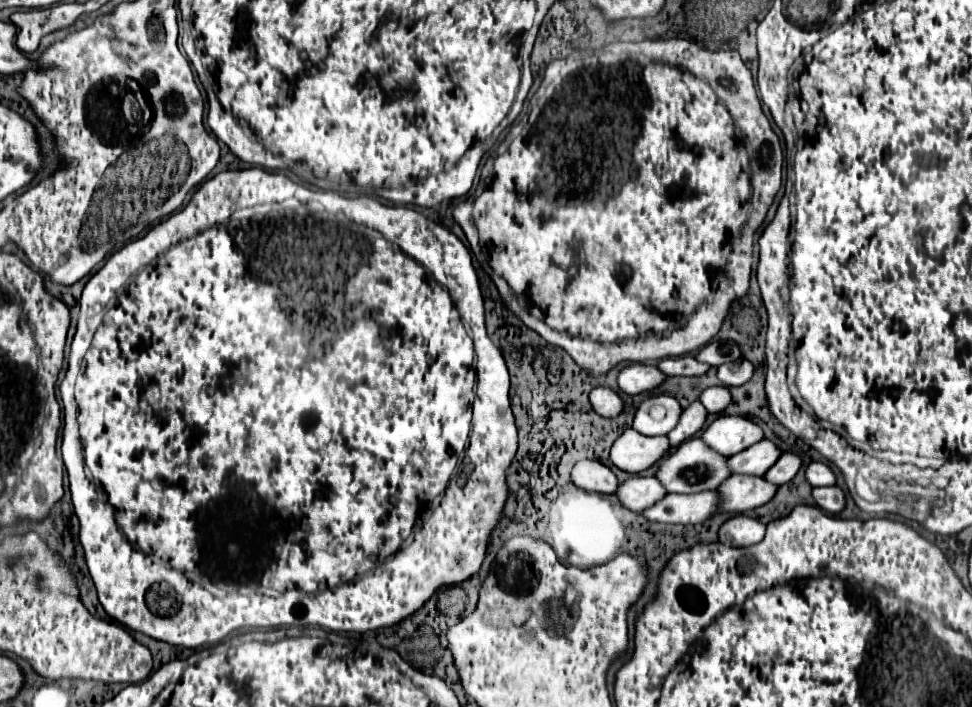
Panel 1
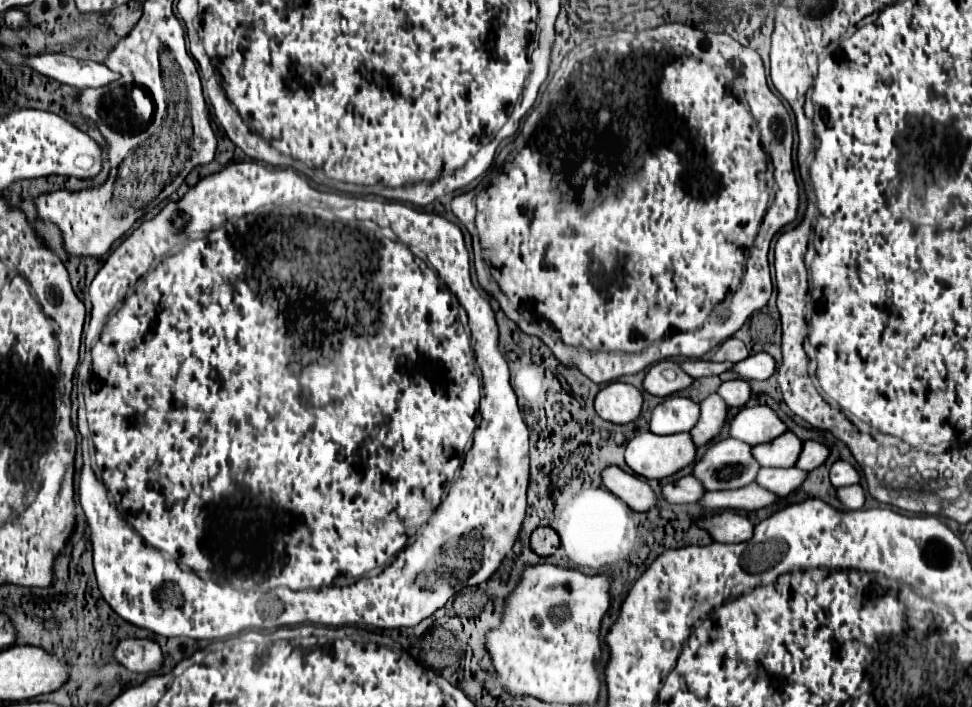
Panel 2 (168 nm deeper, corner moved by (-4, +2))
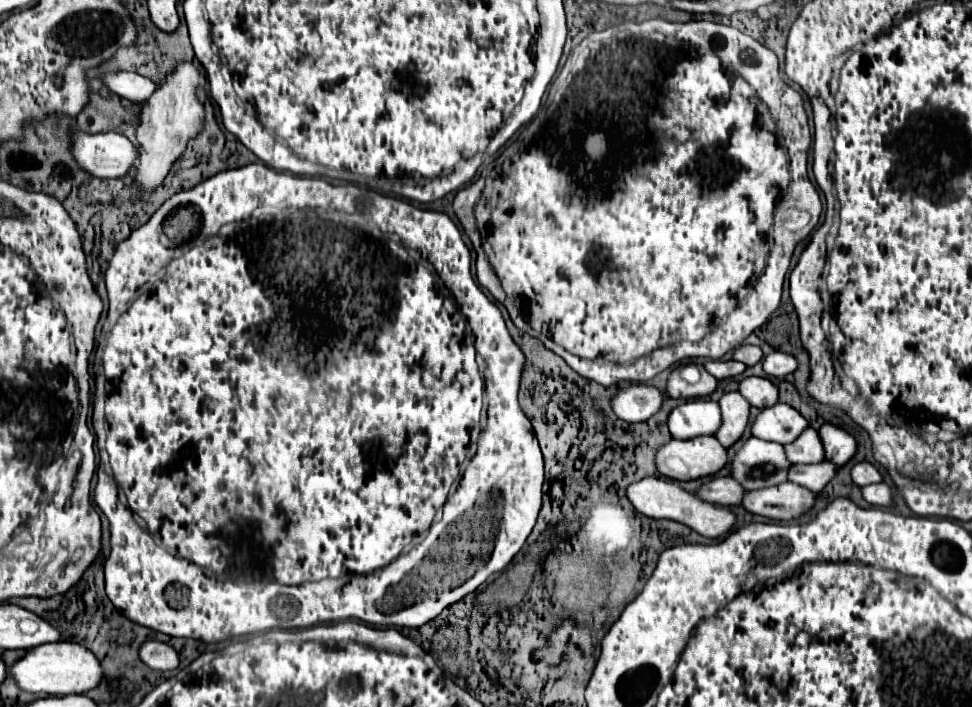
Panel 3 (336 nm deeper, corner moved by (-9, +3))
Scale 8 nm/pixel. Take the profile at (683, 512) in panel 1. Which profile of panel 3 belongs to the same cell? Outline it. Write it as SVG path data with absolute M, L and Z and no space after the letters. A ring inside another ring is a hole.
M783 483L777 487L749 491L743 499L743 507L749 513L763 515L777 521L793 521L809 513L815 505L817 495L803 485Z

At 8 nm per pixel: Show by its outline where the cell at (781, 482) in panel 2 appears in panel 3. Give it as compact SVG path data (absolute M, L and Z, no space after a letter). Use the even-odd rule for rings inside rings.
M821 461L821 463L815 463L815 465L793 465L789 469L789 481L799 483L799 485L819 493L835 477L837 469L839 467L833 465L831 461Z

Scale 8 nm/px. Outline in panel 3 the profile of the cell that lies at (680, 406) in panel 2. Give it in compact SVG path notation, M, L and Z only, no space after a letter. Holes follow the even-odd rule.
M693 399L675 407L669 415L669 431L675 439L693 439L713 435L721 427L719 403L709 399Z

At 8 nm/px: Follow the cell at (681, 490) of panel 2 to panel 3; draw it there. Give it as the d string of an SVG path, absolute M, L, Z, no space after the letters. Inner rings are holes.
M713 477L707 485L701 487L697 495L709 503L717 503L723 507L735 507L735 505L741 505L741 497L745 493L747 491L743 489L743 485L737 485L733 477Z

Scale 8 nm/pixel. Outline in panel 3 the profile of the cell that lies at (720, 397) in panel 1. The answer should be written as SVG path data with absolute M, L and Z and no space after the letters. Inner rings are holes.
M747 377L739 383L739 393L749 399L753 407L773 407L779 401L779 389L767 377Z

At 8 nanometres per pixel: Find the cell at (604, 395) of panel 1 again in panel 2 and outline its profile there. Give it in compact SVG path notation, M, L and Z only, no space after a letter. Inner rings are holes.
M612 382L596 394L594 408L598 416L608 422L628 424L636 420L642 410L642 392L630 384Z

